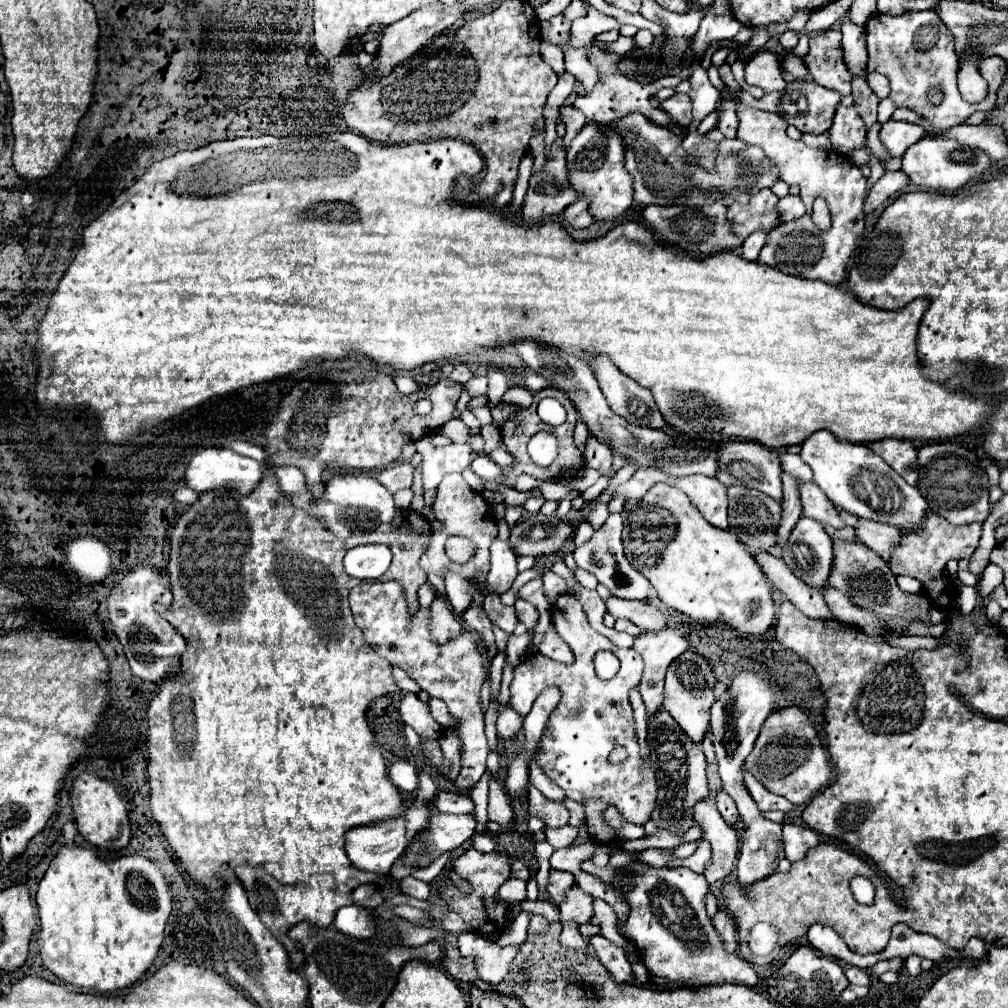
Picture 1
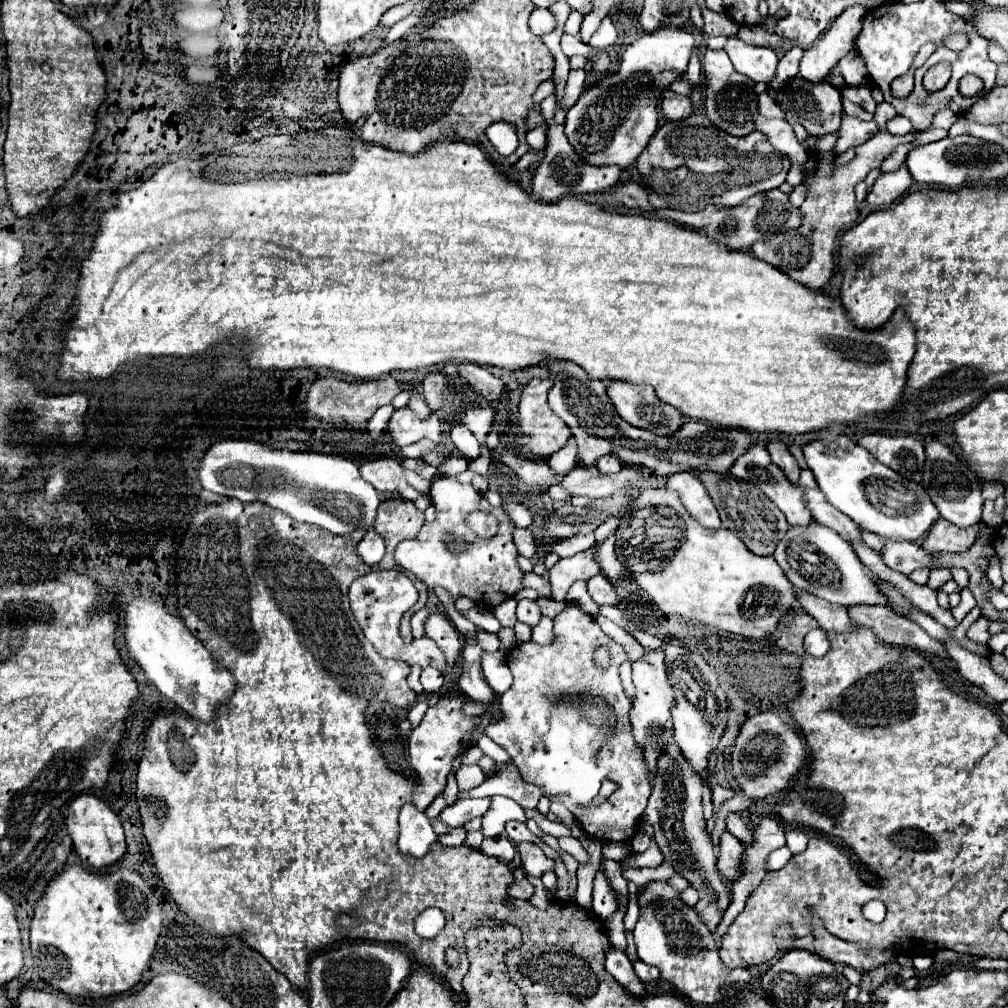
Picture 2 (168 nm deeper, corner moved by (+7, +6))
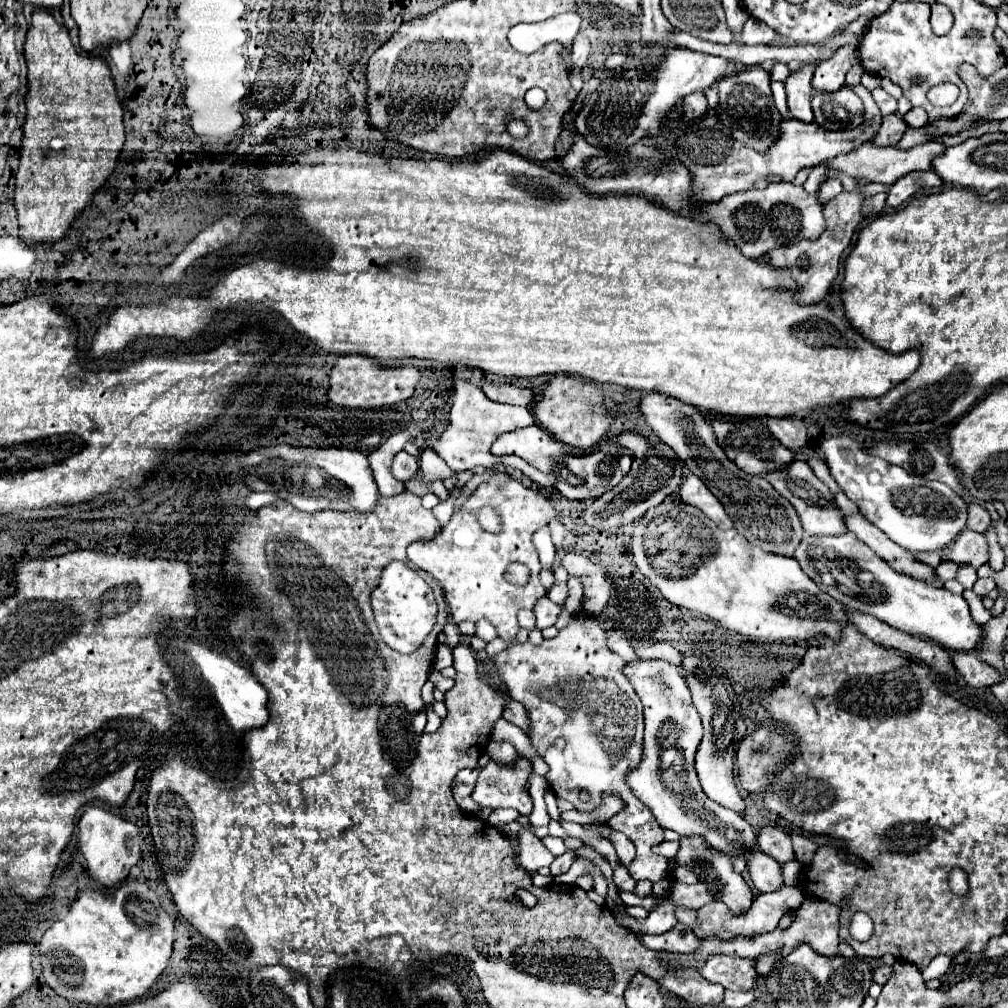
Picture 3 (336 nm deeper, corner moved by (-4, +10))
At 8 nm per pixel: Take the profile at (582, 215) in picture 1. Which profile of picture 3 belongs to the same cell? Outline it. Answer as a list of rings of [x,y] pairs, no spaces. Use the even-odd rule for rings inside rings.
[[[772,183],[762,191],[750,189],[706,205],[702,219],[720,225],[722,233],[726,233],[746,257],[760,259],[778,245],[794,245],[800,243],[800,239],[818,239],[826,229],[822,207],[818,193],[808,193],[804,187],[792,183]]]

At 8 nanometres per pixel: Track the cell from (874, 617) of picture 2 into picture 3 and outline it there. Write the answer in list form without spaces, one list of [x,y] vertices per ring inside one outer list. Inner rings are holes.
[[[952,653],[952,663],[954,663],[956,671],[962,675],[962,679],[970,687],[976,687],[976,689],[986,689],[986,687],[998,685],[1006,679],[1006,675],[998,673],[994,667],[980,661],[972,653]]]

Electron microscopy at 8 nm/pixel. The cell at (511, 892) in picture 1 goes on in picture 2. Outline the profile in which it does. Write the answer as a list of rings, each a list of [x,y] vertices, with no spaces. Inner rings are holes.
[[[523,877],[521,881],[513,881],[513,885],[509,885],[507,889],[509,897],[515,897],[515,899],[529,900],[533,895],[533,885],[527,881],[527,877]]]

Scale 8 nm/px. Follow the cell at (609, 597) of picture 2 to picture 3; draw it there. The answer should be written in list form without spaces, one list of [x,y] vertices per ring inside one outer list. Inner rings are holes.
[[[566,553],[562,557],[562,567],[568,571],[570,577],[578,577],[582,581],[586,613],[594,617],[600,615],[600,607],[604,607],[614,593],[612,583],[606,579],[602,567],[576,553]]]

